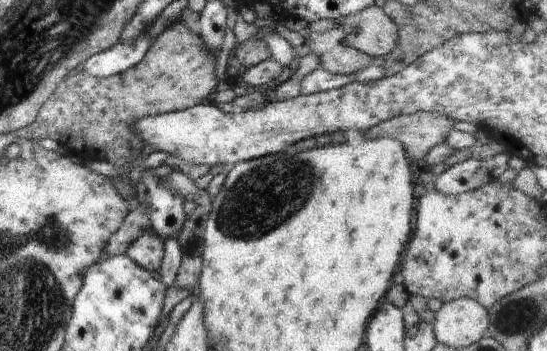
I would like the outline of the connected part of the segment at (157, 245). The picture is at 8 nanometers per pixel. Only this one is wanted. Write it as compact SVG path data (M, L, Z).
M151 230L144 232L127 249L127 256L146 271L159 269L164 257L164 240Z

